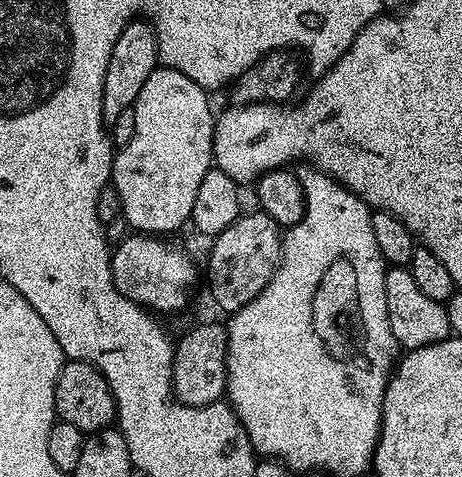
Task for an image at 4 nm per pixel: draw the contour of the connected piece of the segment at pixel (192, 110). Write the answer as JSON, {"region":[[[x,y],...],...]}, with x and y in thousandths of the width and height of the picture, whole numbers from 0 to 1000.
{"region":[[[351,134],[320,159],[303,201],[290,212],[294,235],[294,277],[286,294],[262,308],[247,327],[242,388],[264,430],[262,455],[290,486],[314,493],[368,495],[374,482],[411,465],[416,428],[424,428],[424,400],[433,377],[459,352],[463,335],[463,258],[468,231],[455,224],[457,199],[433,176],[407,168],[398,151],[381,151],[372,140]]]}

